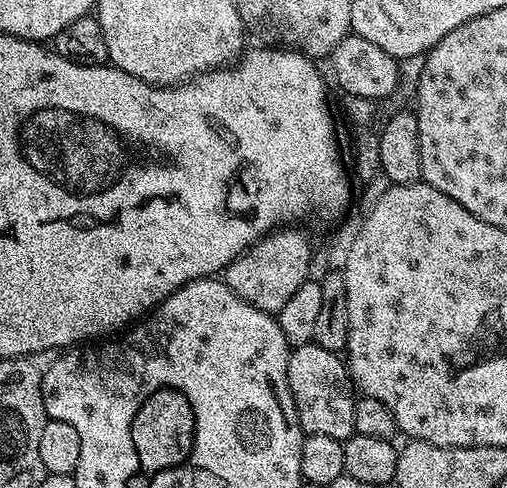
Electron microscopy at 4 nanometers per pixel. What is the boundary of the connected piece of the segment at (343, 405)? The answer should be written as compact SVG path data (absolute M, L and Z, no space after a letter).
M310 342L301 347L293 347L288 352L288 384L294 397L300 428L305 435L334 437L341 441L354 434L354 394L352 376L348 374L348 364L337 352L322 349L322 345Z

